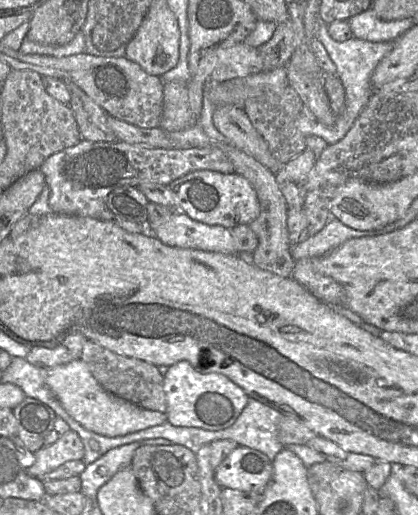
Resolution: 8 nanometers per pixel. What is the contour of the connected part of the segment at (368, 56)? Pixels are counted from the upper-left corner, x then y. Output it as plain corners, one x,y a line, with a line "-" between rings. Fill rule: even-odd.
320,22
315,37
324,45
331,60
336,65
336,75
341,80
343,87
345,89
345,106
343,111
336,115
336,120
334,125
327,126
317,120
310,121
301,112
301,115
297,119
297,127
303,133
304,136
314,135
324,139
329,145
335,144
340,141
352,128
359,114
363,108
367,105
369,98
373,92
373,86
371,83
371,76
378,65
378,63
391,51
393,47
393,42
371,42
367,40
362,40
356,37
352,37
344,42
339,42
334,40
328,33
328,24

